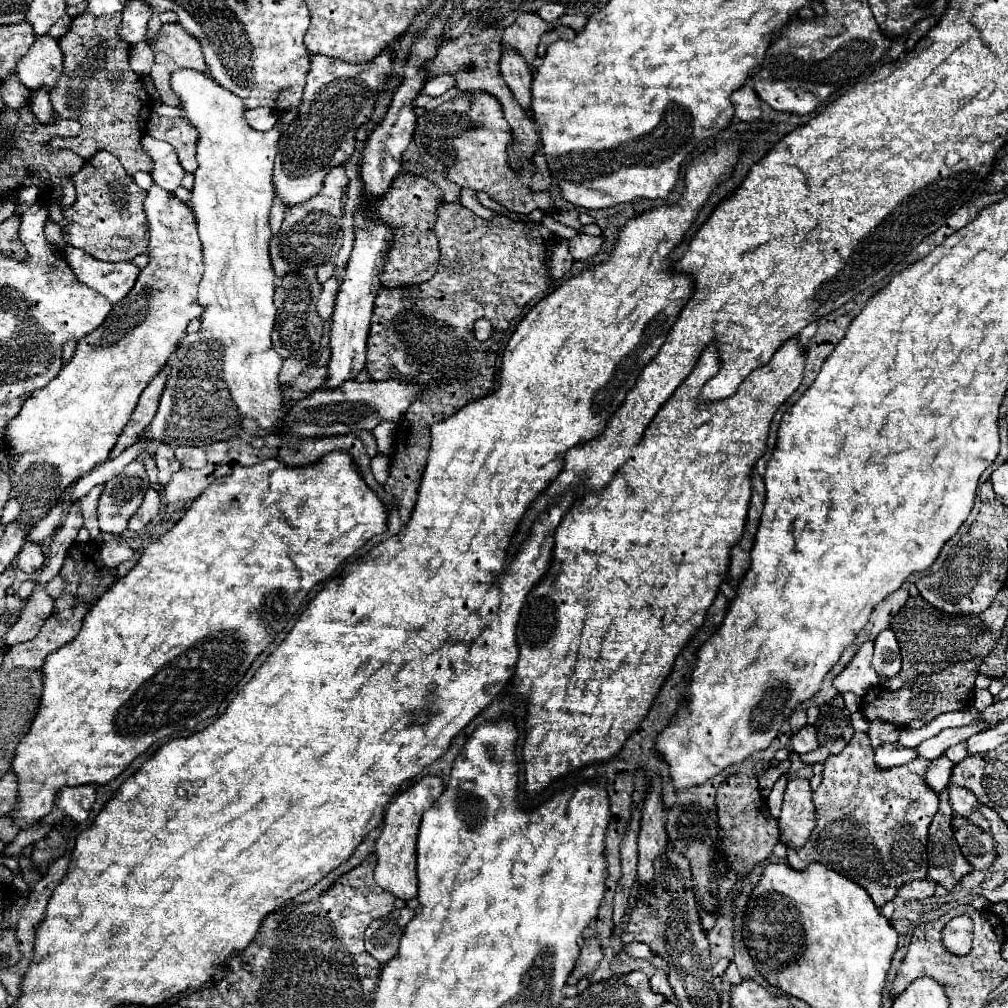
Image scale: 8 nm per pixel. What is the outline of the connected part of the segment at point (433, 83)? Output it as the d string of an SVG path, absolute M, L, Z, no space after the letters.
M439 75L439 77L431 77L427 79L427 87L423 87L421 95L427 95L427 97L437 97L437 95L443 95L447 89L455 87L453 83L453 77L451 75Z

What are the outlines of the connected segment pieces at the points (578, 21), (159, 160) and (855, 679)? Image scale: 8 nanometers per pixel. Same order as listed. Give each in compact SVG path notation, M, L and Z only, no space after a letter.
M563 15L563 17L559 19L559 23L565 25L565 27L571 27L571 29L575 29L575 31L581 31L581 29L585 27L587 19L585 19L585 17L579 17L579 15Z
M143 135L143 149L153 161L153 181L173 193L181 185L181 179L185 175L173 147L165 141L153 139L151 135Z
M867 641L859 647L851 663L833 679L833 687L839 693L851 691L863 697L873 685L879 683L879 677L871 667L871 655L873 655L873 641Z

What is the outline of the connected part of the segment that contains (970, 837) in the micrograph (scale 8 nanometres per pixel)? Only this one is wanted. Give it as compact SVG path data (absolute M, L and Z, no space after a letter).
M955 817L951 821L955 839L965 855L965 859L975 867L975 869L989 869L997 857L997 845L993 837L983 831L981 827L973 825L967 819Z

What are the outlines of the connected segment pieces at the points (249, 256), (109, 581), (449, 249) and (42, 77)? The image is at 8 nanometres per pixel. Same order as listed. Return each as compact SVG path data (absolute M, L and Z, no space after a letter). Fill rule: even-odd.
M175 71L175 75L171 75L171 89L181 99L185 117L199 129L199 169L195 171L195 187L189 207L195 213L199 239L203 243L205 271L197 295L203 313L199 333L183 337L179 341L181 345L173 351L177 363L169 363L171 371L157 415L141 433L141 439L167 443L171 447L199 447L215 441L227 441L241 433L255 437L273 435L273 431L285 429L283 419L289 411L289 405L283 401L283 387L277 379L283 359L271 345L271 331L277 311L273 305L275 273L271 271L269 263L269 211L275 197L273 159L277 153L277 141L283 127L295 119L297 109L291 107L283 110L278 114L279 120L271 133L259 133L245 123L243 101L237 95L223 91L223 87L219 87L209 75L197 71Z
M73 543L67 549L67 557L65 557L65 563L63 563L63 569L61 569L61 577L65 581L65 591L61 593L59 599L55 599L53 613L45 619L43 629L39 631L39 635L35 639L25 641L25 643L17 643L17 645L7 649L7 655L3 657L1 669L3 671L13 671L17 667L37 669L45 663L45 657L49 653L71 643L77 637L77 633L83 625L83 617L87 615L89 607L113 585L115 575L117 575L117 569L111 569L111 567L101 563L97 543Z
M441 203L437 219L437 237L441 245L441 259L435 275L419 287L401 287L401 289L379 289L371 319L371 331L367 341L367 371L373 381L383 381L391 377L411 377L423 385L423 395L405 415L405 423L397 425L395 449L391 455L389 483L385 491L393 497L393 503L399 507L401 521L407 523L417 499L417 487L421 483L421 473L427 461L429 449L429 427L435 421L441 421L455 411L463 409L469 401L481 399L495 389L495 373L499 371L503 347L513 335L517 323L531 309L531 301L545 297L549 293L549 267L551 267L551 249L555 247L553 233L531 221L511 221L509 217L497 215L493 219L481 219L459 203ZM481 317L487 317L493 325L493 337L479 343L473 335L473 323Z
M51 35L37 37L29 53L19 59L17 75L29 91L47 89L51 91L63 73L63 55L57 39Z

